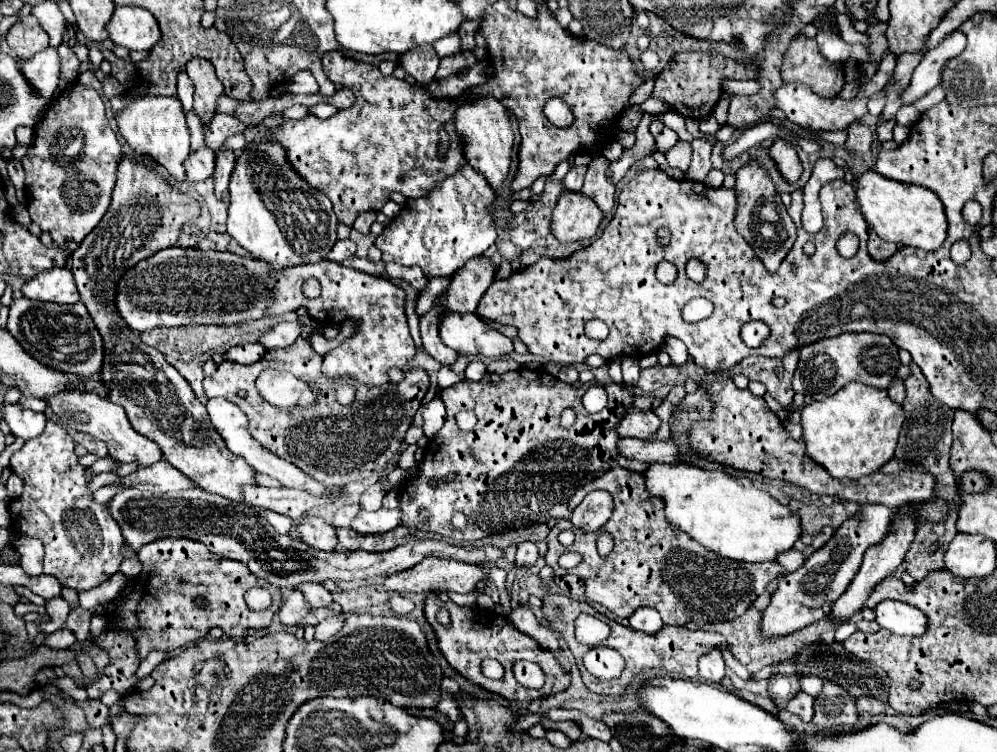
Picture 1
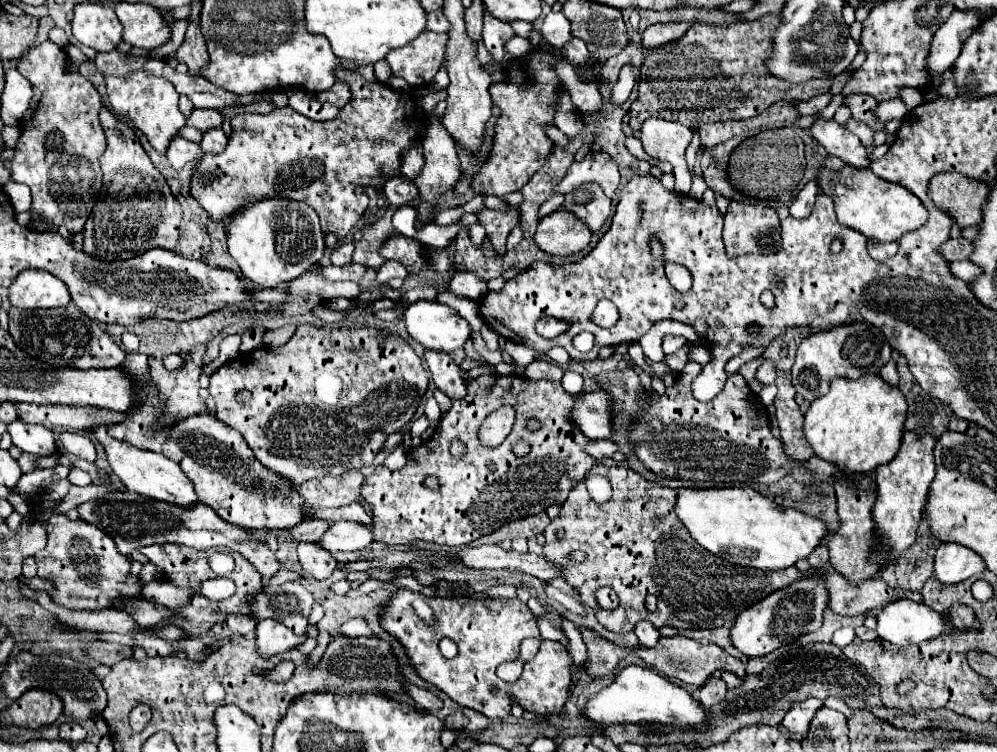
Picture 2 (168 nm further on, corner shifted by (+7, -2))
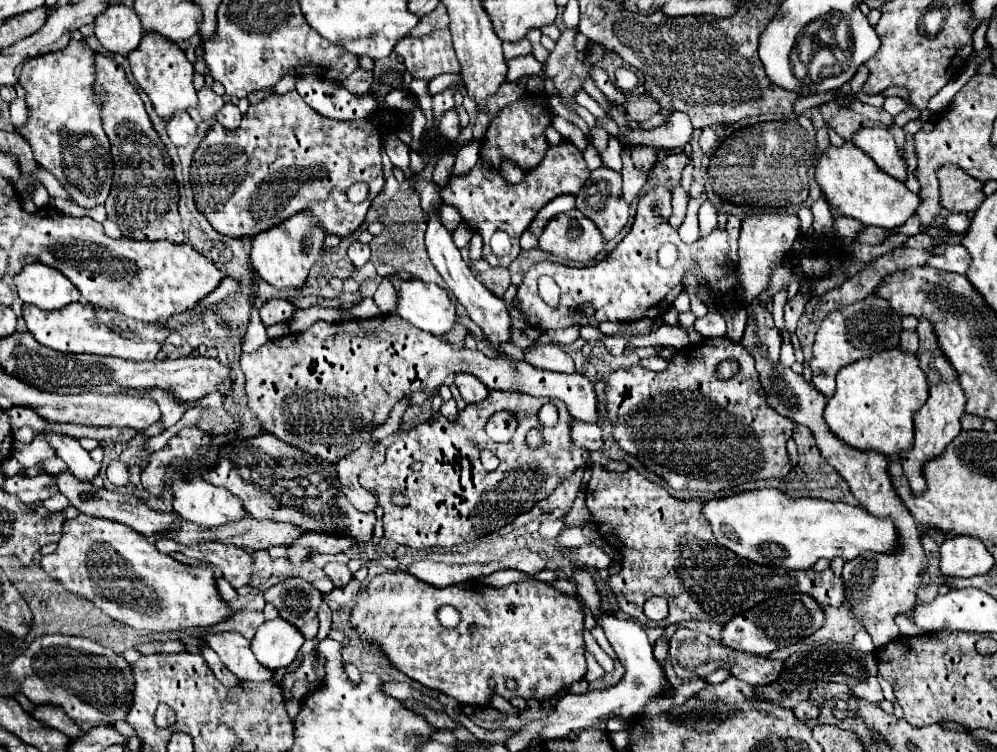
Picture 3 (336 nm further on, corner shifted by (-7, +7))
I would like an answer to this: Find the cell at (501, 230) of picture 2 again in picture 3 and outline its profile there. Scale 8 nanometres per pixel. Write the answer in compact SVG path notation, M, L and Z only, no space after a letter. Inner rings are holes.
M570 143L550 145L550 149L546 151L546 157L542 159L542 165L538 165L538 169L526 171L526 177L516 185L504 181L498 169L490 169L488 163L482 161L482 157L478 157L478 163L466 175L448 179L446 187L442 189L442 203L456 207L462 221L468 223L472 231L482 235L482 241L484 241L482 259L486 259L492 267L510 267L510 263L522 251L518 245L518 237L530 225L536 213L554 197L560 197L560 195L576 197L588 177L590 177L590 169L582 153ZM496 231L504 231L512 237L512 251L504 257L494 255L490 249L490 237Z

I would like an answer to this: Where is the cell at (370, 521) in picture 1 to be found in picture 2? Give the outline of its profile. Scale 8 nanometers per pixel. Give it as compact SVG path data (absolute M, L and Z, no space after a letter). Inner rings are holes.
M340 520L334 522L328 534L322 536L320 546L326 550L360 550L370 546L372 540L372 524L358 524Z

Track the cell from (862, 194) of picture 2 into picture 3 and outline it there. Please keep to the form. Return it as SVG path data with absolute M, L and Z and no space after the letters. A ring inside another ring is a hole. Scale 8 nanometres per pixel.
M852 141L842 147L830 145L826 153L820 155L816 163L816 183L822 189L826 201L838 209L840 215L862 221L864 225L894 229L902 227L908 217L912 217L920 205L920 195L908 191L908 187L884 173L862 149Z

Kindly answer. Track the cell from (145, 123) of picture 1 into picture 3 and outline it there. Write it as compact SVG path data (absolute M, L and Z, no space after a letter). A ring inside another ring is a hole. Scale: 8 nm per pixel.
M144 33L138 49L134 49L128 55L130 69L134 73L136 83L146 91L150 97L154 111L166 121L174 111L190 109L198 105L196 89L192 87L192 77L194 77L194 65L186 59L184 51L176 45L170 43L170 39L162 37L160 33Z

